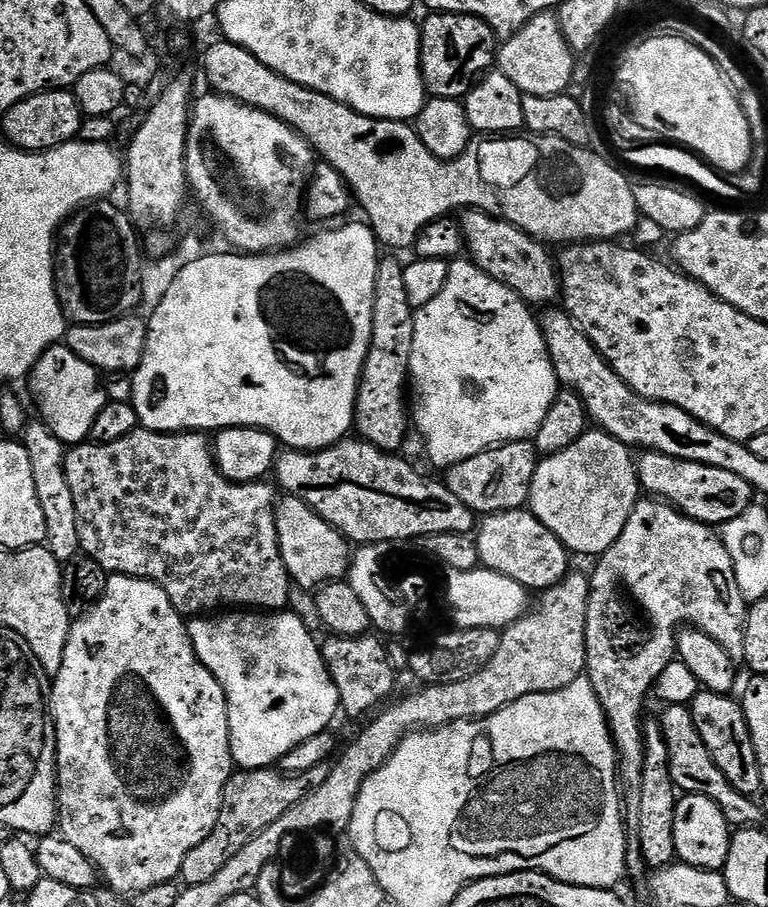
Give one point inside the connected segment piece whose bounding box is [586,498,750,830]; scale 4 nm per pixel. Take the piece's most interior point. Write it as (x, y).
(666, 570)

